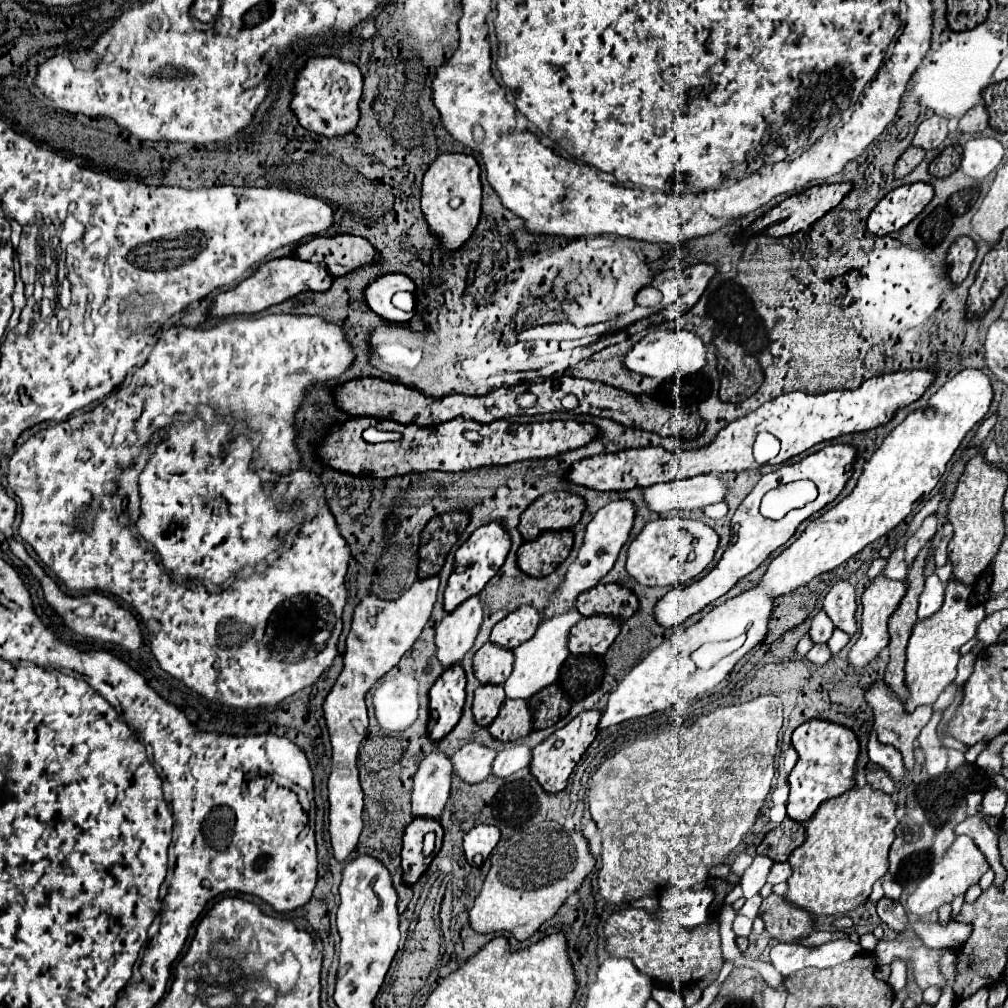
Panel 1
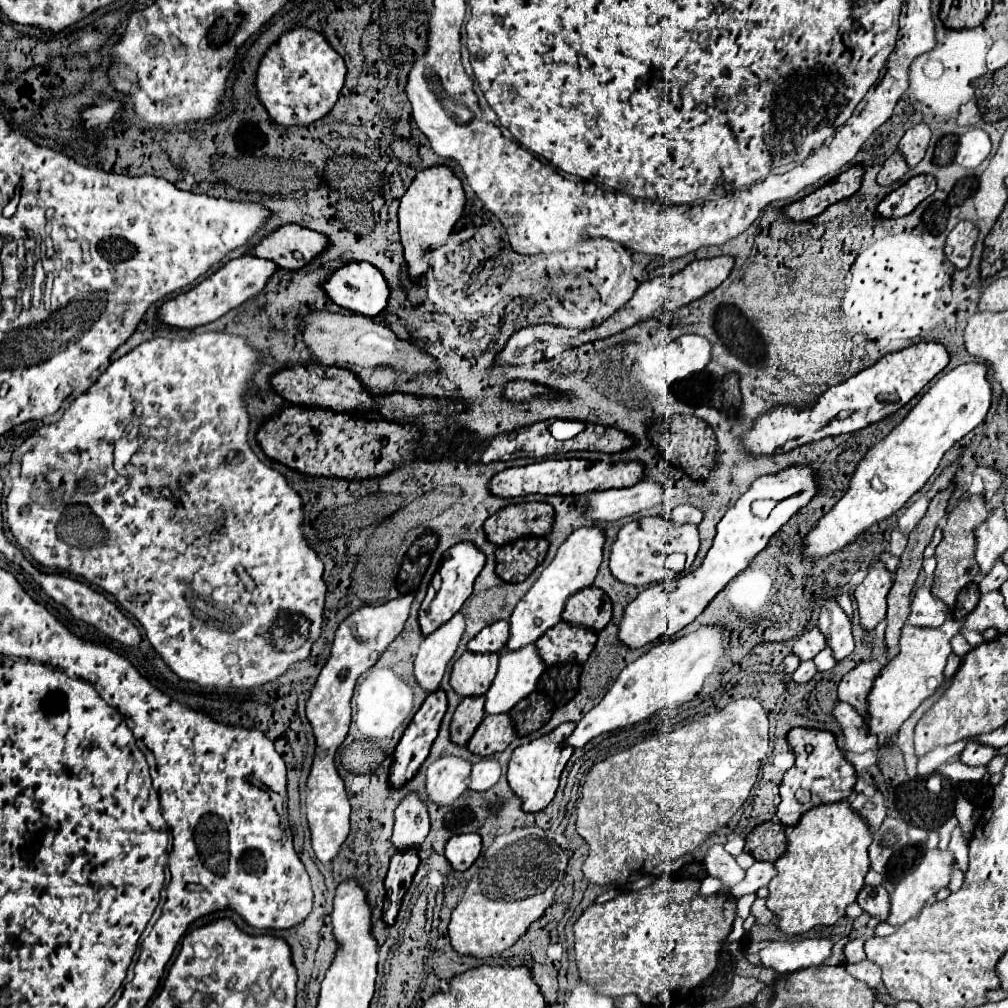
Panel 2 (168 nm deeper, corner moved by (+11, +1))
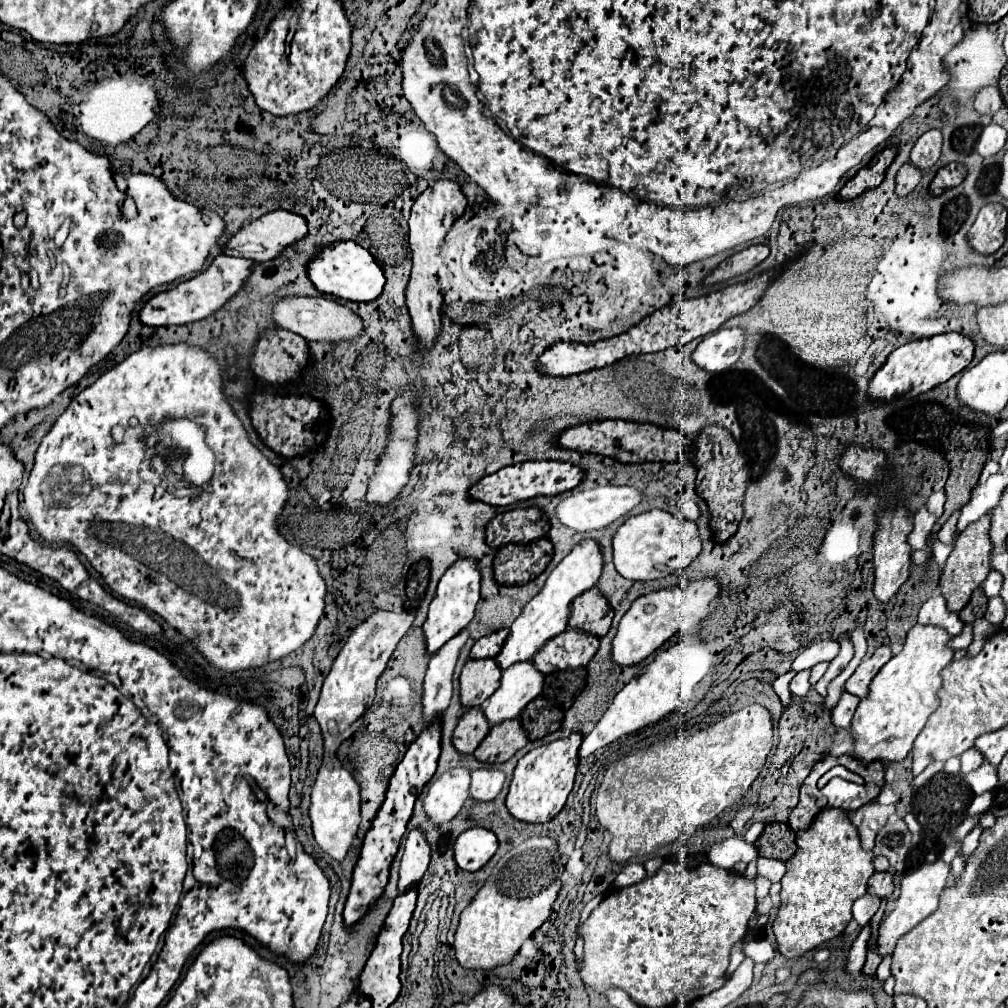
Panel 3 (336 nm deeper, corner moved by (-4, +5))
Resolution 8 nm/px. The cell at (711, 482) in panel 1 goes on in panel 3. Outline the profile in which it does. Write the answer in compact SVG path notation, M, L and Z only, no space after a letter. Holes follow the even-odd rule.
M599 486L599 488L583 490L583 492L577 492L577 494L571 494L563 500L559 500L559 504L555 508L555 516L563 526L567 526L571 530L591 532L591 530L609 526L619 516L625 516L639 502L641 502L641 492L633 486Z

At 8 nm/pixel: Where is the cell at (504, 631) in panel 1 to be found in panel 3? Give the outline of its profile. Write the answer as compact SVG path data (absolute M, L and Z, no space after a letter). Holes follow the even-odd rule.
M497 630L497 632L491 632L483 638L479 638L473 648L471 648L471 656L473 660L479 660L479 658L495 658L503 646L507 638L507 630Z

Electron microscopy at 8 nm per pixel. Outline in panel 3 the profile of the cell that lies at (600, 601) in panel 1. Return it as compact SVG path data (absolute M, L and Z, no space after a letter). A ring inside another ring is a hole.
M597 588L579 594L571 604L569 628L573 630L581 630L601 638L607 634L611 620L613 620L613 608L607 604L601 592L597 592Z

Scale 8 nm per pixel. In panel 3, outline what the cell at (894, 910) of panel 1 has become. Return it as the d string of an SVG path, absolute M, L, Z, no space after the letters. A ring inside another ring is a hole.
M875 872L869 878L867 892L873 894L873 896L879 896L879 898L891 896L891 892L893 892L893 878L891 878L891 874L889 872Z

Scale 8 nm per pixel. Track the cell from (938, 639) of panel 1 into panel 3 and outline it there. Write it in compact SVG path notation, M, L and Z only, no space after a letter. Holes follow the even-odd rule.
M915 624L905 640L905 646L901 654L893 656L871 680L869 684L869 694L859 700L857 712L853 716L853 722L849 726L849 732L853 736L853 758L861 760L863 764L871 764L875 760L879 762L901 762L913 748L915 738L923 730L925 722L929 716L937 710L939 706L939 688L941 688L941 668L947 666L953 660L953 650L947 646L949 642L947 630L939 626L921 626Z

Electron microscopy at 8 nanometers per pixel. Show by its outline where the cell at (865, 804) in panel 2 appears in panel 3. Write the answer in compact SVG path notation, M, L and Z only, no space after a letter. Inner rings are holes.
M871 802L865 804L863 808L855 810L853 816L849 814L851 824L857 828L859 838L861 838L861 846L863 850L871 850L875 844L875 836L877 832L887 824L889 816L895 812L895 806L883 806L879 802Z

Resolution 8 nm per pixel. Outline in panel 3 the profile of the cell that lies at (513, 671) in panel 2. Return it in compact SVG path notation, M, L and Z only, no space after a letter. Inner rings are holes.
M519 662L503 670L501 684L491 698L485 700L481 712L485 720L495 726L503 720L517 718L519 712L543 690L543 674L531 662Z

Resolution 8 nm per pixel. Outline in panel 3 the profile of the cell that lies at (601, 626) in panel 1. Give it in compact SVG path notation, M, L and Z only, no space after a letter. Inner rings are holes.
M565 630L563 634L551 638L535 656L533 666L541 674L551 674L557 670L587 666L599 648L599 638L589 636L579 630Z

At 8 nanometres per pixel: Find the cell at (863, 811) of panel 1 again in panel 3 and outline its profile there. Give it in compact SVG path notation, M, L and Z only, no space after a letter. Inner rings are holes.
M831 808L827 812L819 812L815 818L815 824L811 828L799 832L797 836L797 852L787 864L787 874L783 876L781 884L781 904L777 918L773 920L773 932L777 938L777 950L785 958L799 958L823 944L827 944L831 938L837 938L847 924L853 920L851 906L853 902L867 892L867 880L873 876L873 852L865 852L861 848L859 836L855 834L855 826L847 820L847 814L843 810Z

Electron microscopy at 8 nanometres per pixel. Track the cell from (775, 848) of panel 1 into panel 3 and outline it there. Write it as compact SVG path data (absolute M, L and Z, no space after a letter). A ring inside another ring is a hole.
M767 824L763 834L755 840L755 848L763 858L787 862L797 850L795 832L787 824Z

